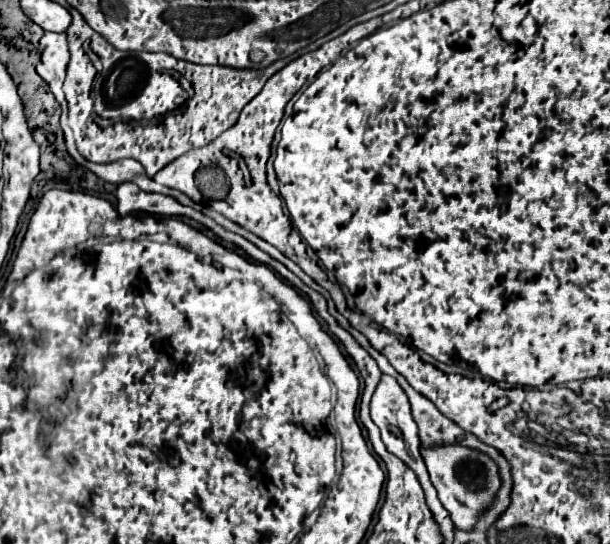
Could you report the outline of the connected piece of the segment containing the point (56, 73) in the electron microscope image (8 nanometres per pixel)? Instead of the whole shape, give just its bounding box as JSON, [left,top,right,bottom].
[36,33,68,101]

